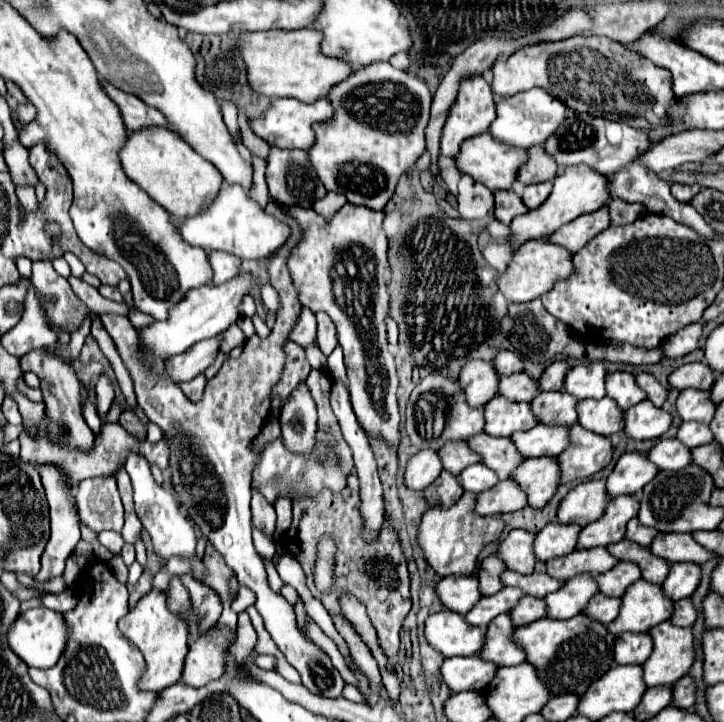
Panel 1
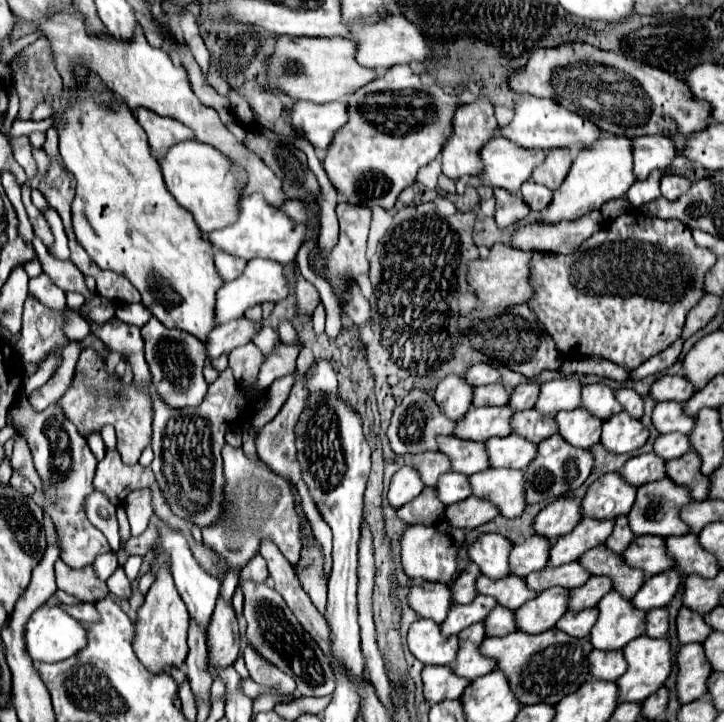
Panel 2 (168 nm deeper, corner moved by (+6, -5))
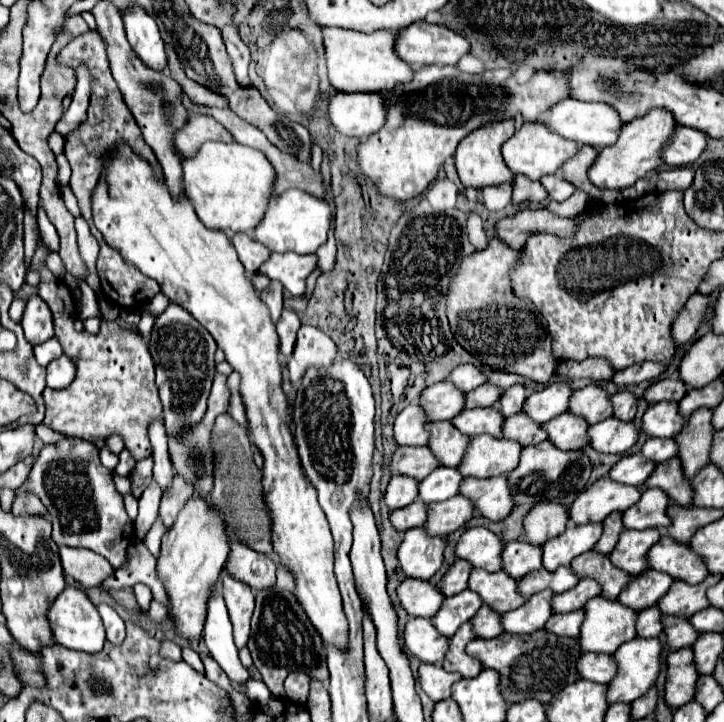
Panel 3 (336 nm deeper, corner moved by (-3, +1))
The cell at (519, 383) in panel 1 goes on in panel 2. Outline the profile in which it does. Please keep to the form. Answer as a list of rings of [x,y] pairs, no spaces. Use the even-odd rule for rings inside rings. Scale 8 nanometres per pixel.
[[[486,384],[486,386],[478,386],[474,388],[474,398],[472,398],[472,406],[504,406],[508,404],[510,392],[500,384]]]

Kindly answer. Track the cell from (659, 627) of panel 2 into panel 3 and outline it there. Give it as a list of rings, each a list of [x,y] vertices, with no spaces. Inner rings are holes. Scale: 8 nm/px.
[[[657,606],[641,610],[639,618],[637,618],[637,636],[643,636],[643,638],[661,636],[661,632],[663,632],[661,618],[663,618],[663,614]]]

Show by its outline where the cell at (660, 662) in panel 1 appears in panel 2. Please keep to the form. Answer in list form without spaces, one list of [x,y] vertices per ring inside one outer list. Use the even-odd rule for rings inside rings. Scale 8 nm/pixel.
[[[640,636],[640,638],[628,642],[628,646],[624,646],[622,654],[626,658],[628,670],[622,674],[620,680],[616,680],[618,702],[642,702],[650,694],[654,694],[654,690],[658,690],[664,684],[664,680],[670,676],[672,656],[670,656],[670,644],[666,638],[656,640],[656,638]]]

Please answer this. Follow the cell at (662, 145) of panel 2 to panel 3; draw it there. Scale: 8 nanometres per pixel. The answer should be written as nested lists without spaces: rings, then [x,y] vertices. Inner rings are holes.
[[[675,126],[673,136],[667,140],[661,158],[667,166],[687,166],[695,162],[707,144],[707,136],[701,130],[689,126]]]

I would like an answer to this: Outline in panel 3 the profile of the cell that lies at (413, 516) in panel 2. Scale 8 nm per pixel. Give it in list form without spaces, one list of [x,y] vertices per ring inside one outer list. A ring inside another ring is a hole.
[[[415,500],[413,504],[409,504],[407,508],[401,510],[393,510],[389,520],[397,530],[409,530],[409,528],[417,528],[425,524],[425,508],[427,504],[423,500]]]

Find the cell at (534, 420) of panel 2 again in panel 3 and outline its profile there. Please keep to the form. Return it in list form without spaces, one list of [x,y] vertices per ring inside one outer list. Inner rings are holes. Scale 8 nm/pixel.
[[[525,412],[513,414],[505,420],[503,424],[503,436],[509,440],[517,440],[523,446],[529,444],[539,444],[543,440],[547,440],[545,430],[541,424],[537,424],[535,420],[529,420],[529,416],[525,416]]]

